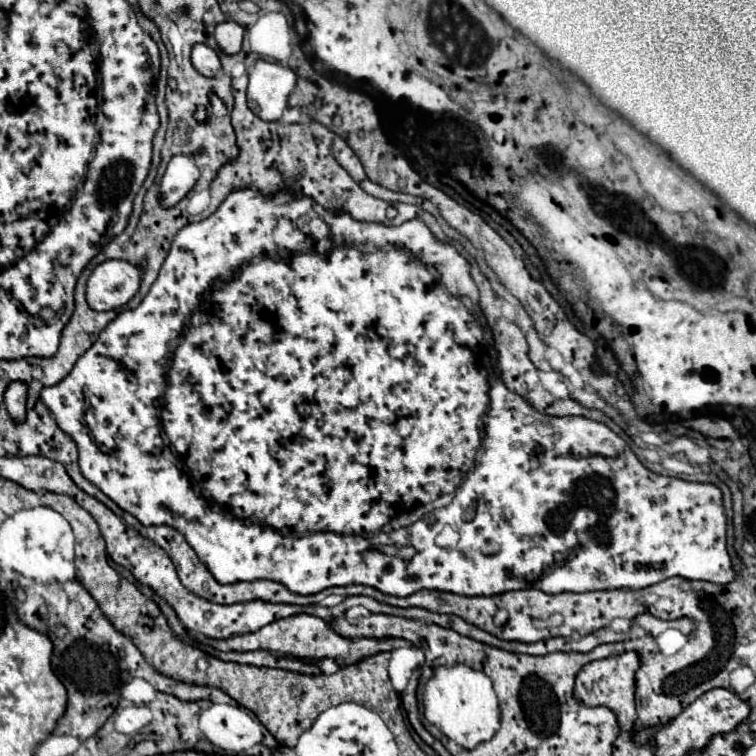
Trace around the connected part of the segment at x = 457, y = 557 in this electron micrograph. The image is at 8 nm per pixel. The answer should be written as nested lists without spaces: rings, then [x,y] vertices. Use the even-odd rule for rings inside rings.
[[[244,187],[244,189],[232,191],[210,217],[202,219],[200,223],[186,225],[176,235],[164,259],[164,265],[158,273],[158,279],[154,281],[144,301],[132,311],[118,313],[118,317],[110,321],[106,329],[100,333],[98,341],[76,361],[72,373],[60,383],[52,387],[44,387],[40,397],[46,403],[46,407],[52,411],[58,427],[76,441],[82,475],[94,485],[98,485],[102,493],[106,493],[120,509],[134,515],[142,525],[166,523],[178,531],[186,529],[184,533],[186,541],[194,547],[198,557],[206,561],[206,567],[210,569],[210,573],[214,573],[218,583],[270,579],[286,585],[292,593],[298,593],[298,595],[314,595],[334,585],[358,583],[358,585],[370,585],[386,595],[396,595],[396,597],[408,597],[420,589],[450,591],[456,595],[472,597],[498,595],[504,591],[526,589],[526,587],[540,589],[550,595],[564,593],[564,591],[582,593],[582,591],[598,591],[598,589],[644,589],[646,585],[660,583],[674,575],[690,581],[700,579],[700,581],[710,581],[720,585],[734,581],[738,573],[732,567],[732,561],[726,549],[726,515],[722,505],[722,491],[714,483],[692,483],[678,477],[664,477],[664,475],[652,473],[638,461],[638,457],[630,451],[628,443],[604,423],[598,423],[588,417],[544,415],[536,411],[524,397],[510,391],[498,375],[498,369],[496,369],[498,351],[494,347],[494,335],[486,325],[484,313],[478,309],[478,299],[480,299],[480,293],[474,279],[470,277],[470,263],[450,243],[438,241],[420,219],[410,219],[398,227],[388,227],[382,223],[362,223],[352,219],[348,213],[330,213],[314,199],[306,195],[298,195],[288,187],[278,189],[272,195],[264,195],[254,187]],[[314,213],[318,213],[318,217],[322,217],[330,225],[332,241],[338,241],[338,245],[334,245],[324,255],[312,249],[294,251],[294,249],[302,249],[304,237],[306,237],[302,233],[302,225],[306,223],[308,215],[314,215]],[[354,241],[374,243],[376,251],[372,253],[360,251],[358,245],[352,245]],[[278,249],[290,249],[288,253],[292,255],[278,257]],[[180,335],[184,339],[174,349],[174,357],[172,357],[172,345],[178,341]],[[162,393],[164,393],[164,409],[162,409],[162,427],[160,427]],[[162,429],[168,435],[170,443],[174,445],[180,461],[176,461],[176,457],[172,455],[170,445],[164,443]],[[478,449],[482,449],[482,455],[476,461]],[[182,461],[190,469],[192,477],[200,487],[200,493],[208,501],[192,487],[190,477],[184,473]],[[446,493],[452,493],[458,497],[454,503],[450,503],[450,507],[446,507],[446,513],[442,511],[440,515],[438,511],[438,519],[446,521],[446,525],[452,525],[452,529],[460,533],[460,543],[456,545],[456,549],[448,551],[434,543],[434,537],[440,533],[440,527],[444,523],[422,523],[422,521],[416,523],[416,529],[410,531],[410,545],[416,549],[412,557],[390,557],[362,537],[366,533],[380,531],[390,519],[398,517],[400,513],[414,511],[416,507],[432,503]],[[212,503],[220,507],[226,515],[220,509],[214,511]]]

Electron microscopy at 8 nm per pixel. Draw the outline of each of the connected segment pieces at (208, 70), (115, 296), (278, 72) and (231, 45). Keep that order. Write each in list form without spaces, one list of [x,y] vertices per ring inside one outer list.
[[[202,43],[194,45],[194,49],[192,49],[192,65],[204,77],[214,77],[222,67],[216,51],[210,49],[208,45],[202,45]]]
[[[122,259],[104,261],[92,271],[88,279],[88,305],[94,311],[118,309],[136,295],[140,281],[142,273],[136,265]]]
[[[258,59],[250,71],[247,98],[250,109],[264,121],[280,121],[282,111],[288,107],[288,95],[296,85],[296,73],[290,67],[284,67],[276,61]]]
[[[228,19],[228,21],[216,25],[216,33],[214,33],[214,37],[216,37],[218,47],[220,47],[224,53],[232,55],[232,53],[238,53],[240,47],[242,47],[244,27],[238,25],[236,21]]]

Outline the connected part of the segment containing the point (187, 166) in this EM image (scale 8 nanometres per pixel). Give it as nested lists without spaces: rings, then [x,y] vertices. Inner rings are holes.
[[[174,155],[166,167],[166,173],[160,183],[162,207],[176,205],[186,193],[196,185],[200,171],[190,155]]]

